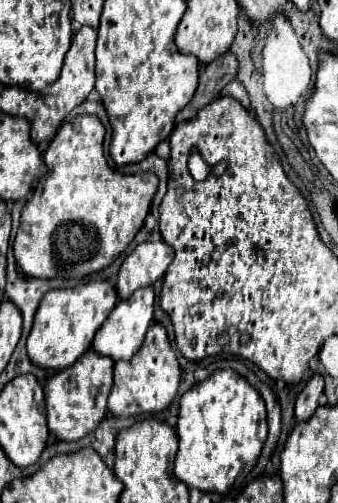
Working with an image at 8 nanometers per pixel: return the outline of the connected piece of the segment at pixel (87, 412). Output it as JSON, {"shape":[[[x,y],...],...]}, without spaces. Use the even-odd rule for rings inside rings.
{"shape":[[[89,349],[75,365],[55,373],[45,385],[47,425],[49,431],[61,441],[77,441],[97,429],[107,411],[107,397],[113,385],[113,361]]]}

